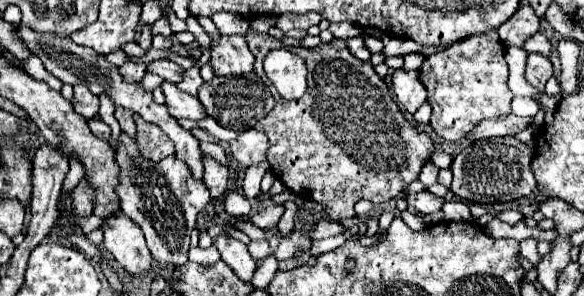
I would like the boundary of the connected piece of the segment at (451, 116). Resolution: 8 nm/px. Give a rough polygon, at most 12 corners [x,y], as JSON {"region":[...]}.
{"region":[[495,30],[425,58],[431,128],[447,142],[511,112]]}

